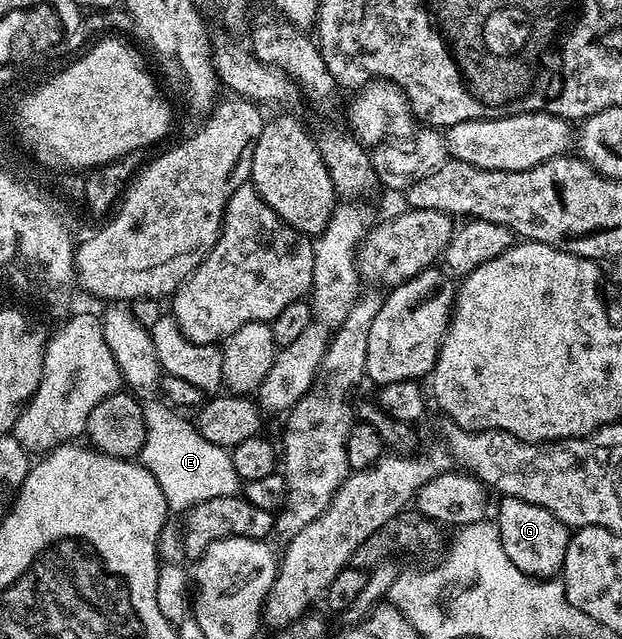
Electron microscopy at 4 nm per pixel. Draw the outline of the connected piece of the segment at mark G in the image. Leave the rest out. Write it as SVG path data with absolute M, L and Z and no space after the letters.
M502 496L497 507L495 522L501 533L501 545L508 554L509 561L521 572L535 579L556 578L562 570L565 550L571 536L570 528L558 521L555 514L532 502L517 497Z

